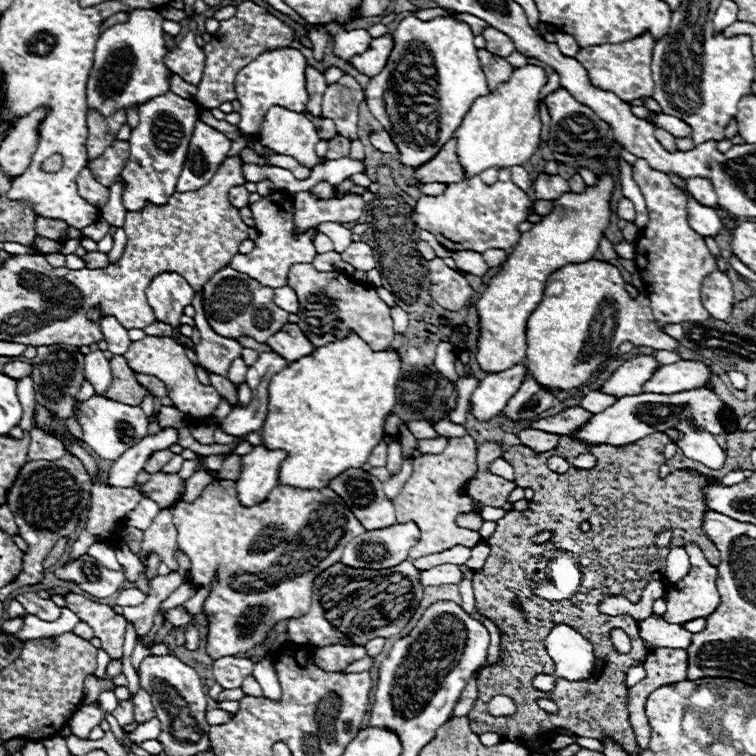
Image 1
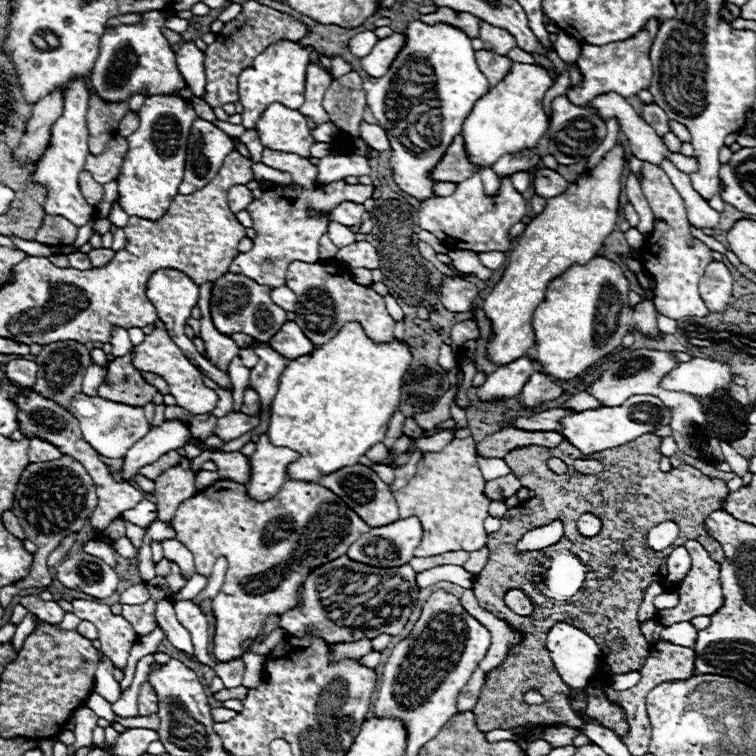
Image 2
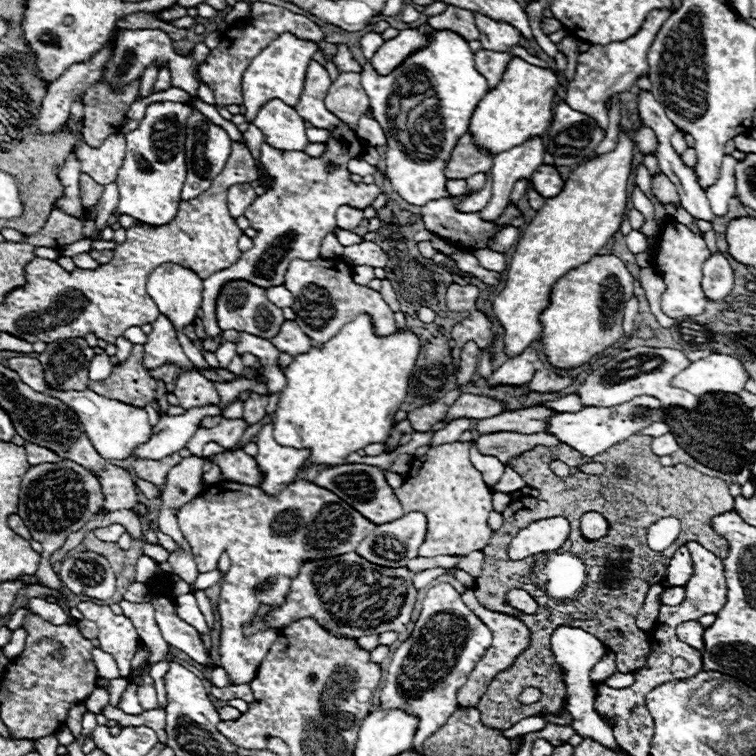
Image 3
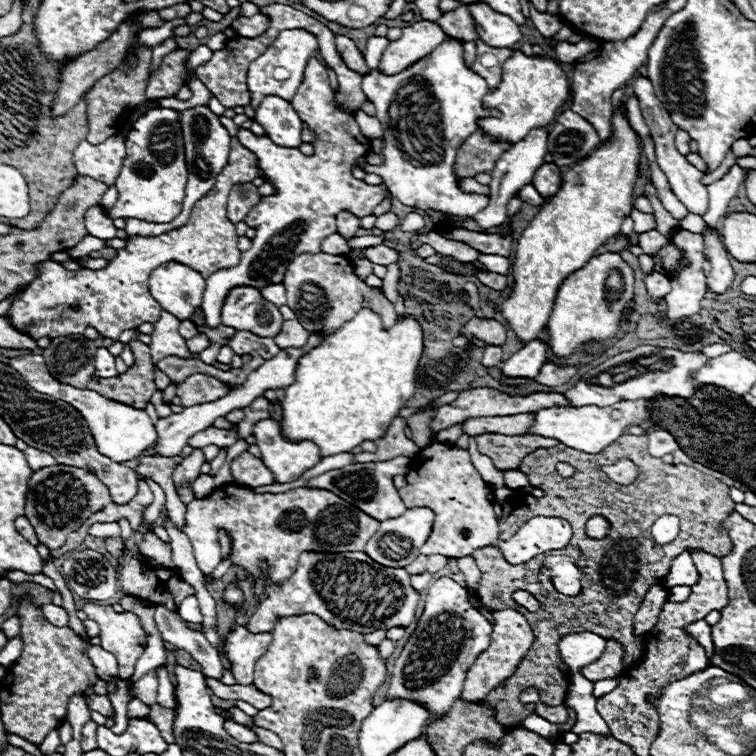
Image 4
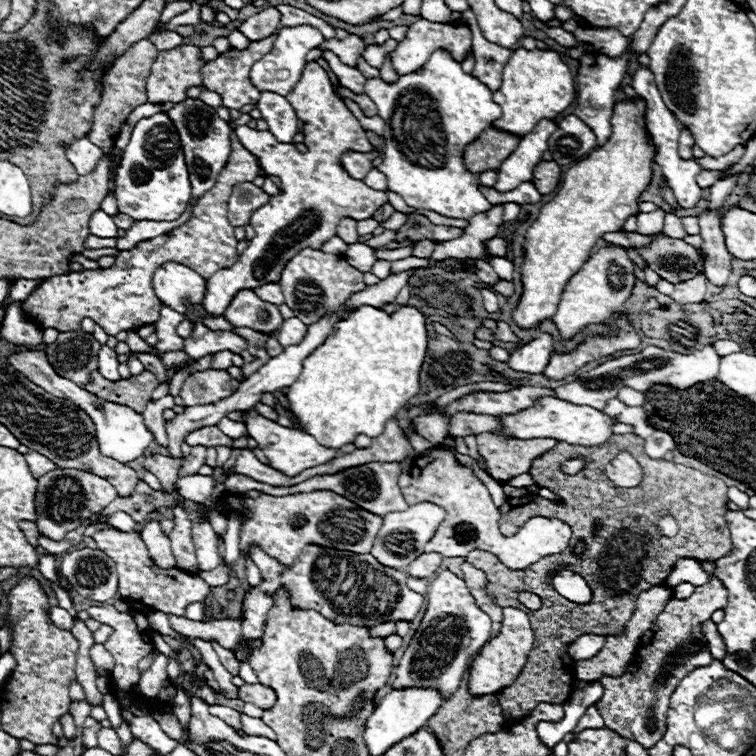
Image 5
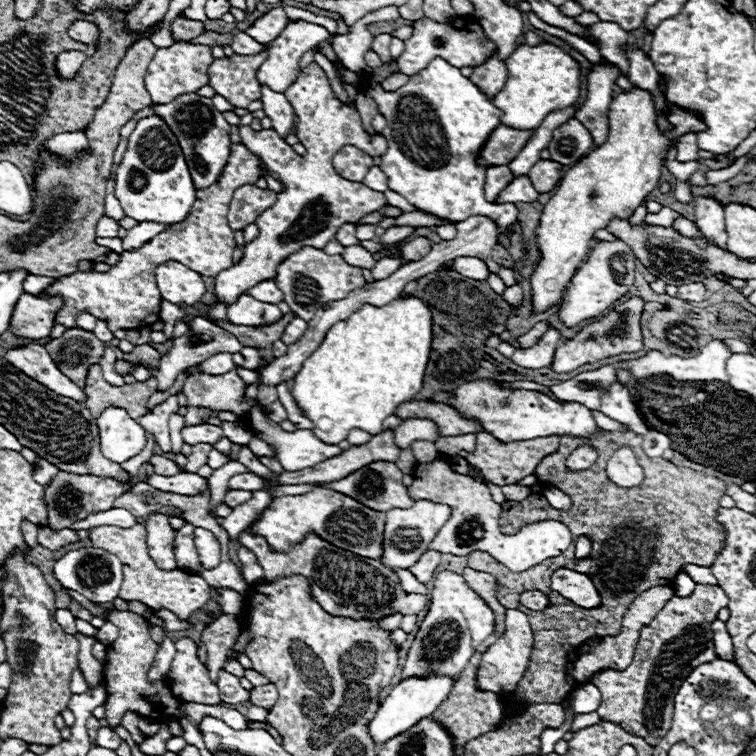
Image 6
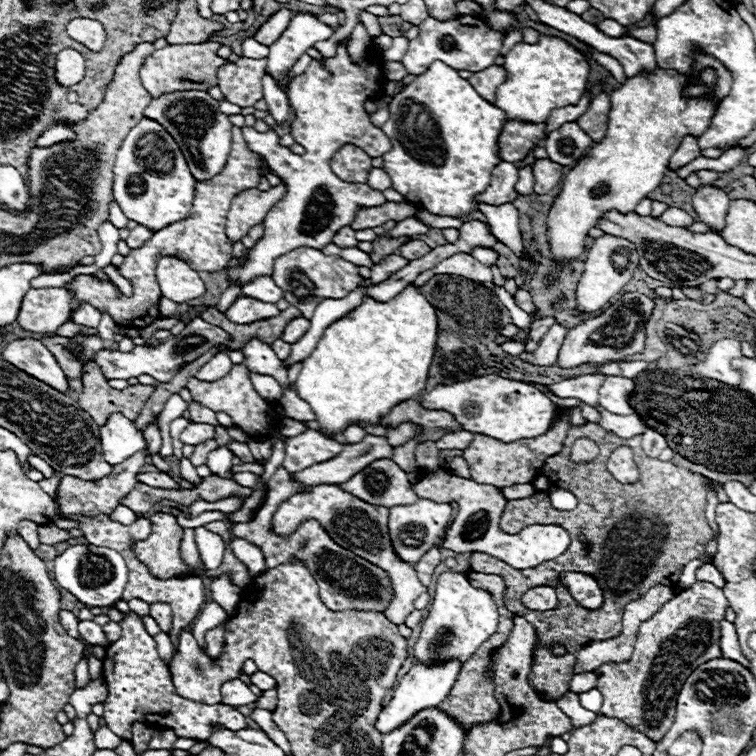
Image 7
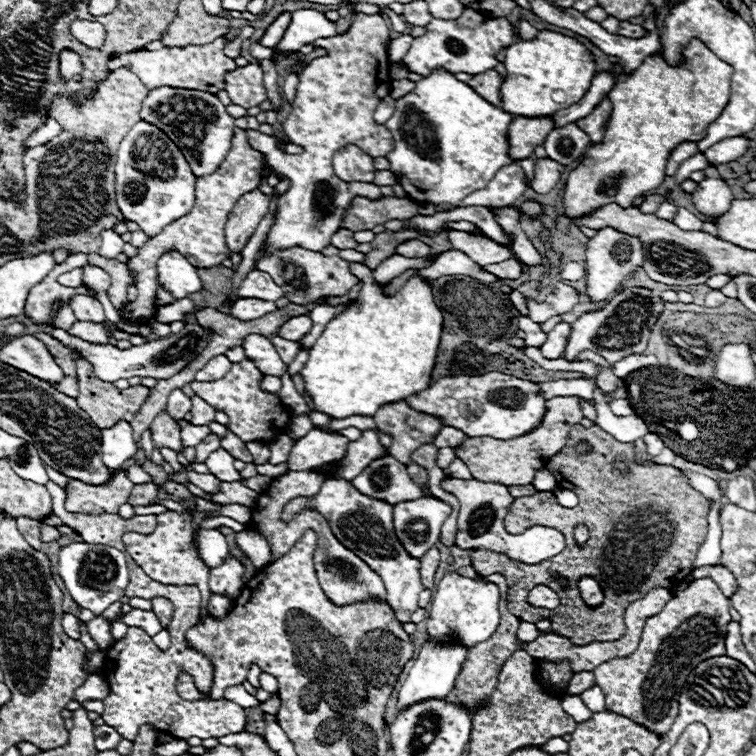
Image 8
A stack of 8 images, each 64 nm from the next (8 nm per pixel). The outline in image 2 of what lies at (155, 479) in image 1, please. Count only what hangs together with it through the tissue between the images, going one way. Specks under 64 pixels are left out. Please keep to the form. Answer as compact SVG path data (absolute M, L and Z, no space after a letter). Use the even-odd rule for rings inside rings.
M188 458L182 460L180 466L168 468L168 472L162 472L154 480L154 498L158 506L158 518L172 522L172 516L184 500L192 498L196 494L194 490L194 474L188 470Z

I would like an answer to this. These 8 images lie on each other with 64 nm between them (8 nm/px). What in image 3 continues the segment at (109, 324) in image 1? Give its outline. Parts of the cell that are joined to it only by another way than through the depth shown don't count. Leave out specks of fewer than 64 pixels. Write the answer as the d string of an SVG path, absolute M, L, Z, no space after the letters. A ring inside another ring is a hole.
M118 336L114 344L116 344L116 354L114 356L118 360L126 360L128 354L130 354L130 350L132 350L132 342L128 342L124 336Z

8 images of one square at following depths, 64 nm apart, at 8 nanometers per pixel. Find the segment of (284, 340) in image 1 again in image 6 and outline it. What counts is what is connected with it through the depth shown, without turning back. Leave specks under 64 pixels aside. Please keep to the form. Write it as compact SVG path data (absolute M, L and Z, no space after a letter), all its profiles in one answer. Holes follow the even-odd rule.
M292 318L292 320L288 322L288 326L284 328L282 342L284 342L286 346L290 346L290 344L298 342L298 340L304 336L306 328L308 328L308 322L304 322L304 320L300 320L300 318Z

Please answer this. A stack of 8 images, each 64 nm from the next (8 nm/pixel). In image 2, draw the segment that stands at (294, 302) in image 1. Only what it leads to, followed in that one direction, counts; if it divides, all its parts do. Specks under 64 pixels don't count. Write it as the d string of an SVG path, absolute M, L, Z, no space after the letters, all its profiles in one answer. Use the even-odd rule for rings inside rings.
M286 286L272 290L272 302L276 302L286 312L296 312L296 294Z

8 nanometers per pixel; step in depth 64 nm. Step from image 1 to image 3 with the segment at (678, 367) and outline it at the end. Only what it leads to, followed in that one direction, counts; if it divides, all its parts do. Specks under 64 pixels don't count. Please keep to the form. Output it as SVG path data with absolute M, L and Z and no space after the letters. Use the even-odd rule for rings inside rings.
M712 354L700 358L672 378L672 386L684 388L694 396L706 396L710 392L736 394L748 382L744 366L734 356Z

